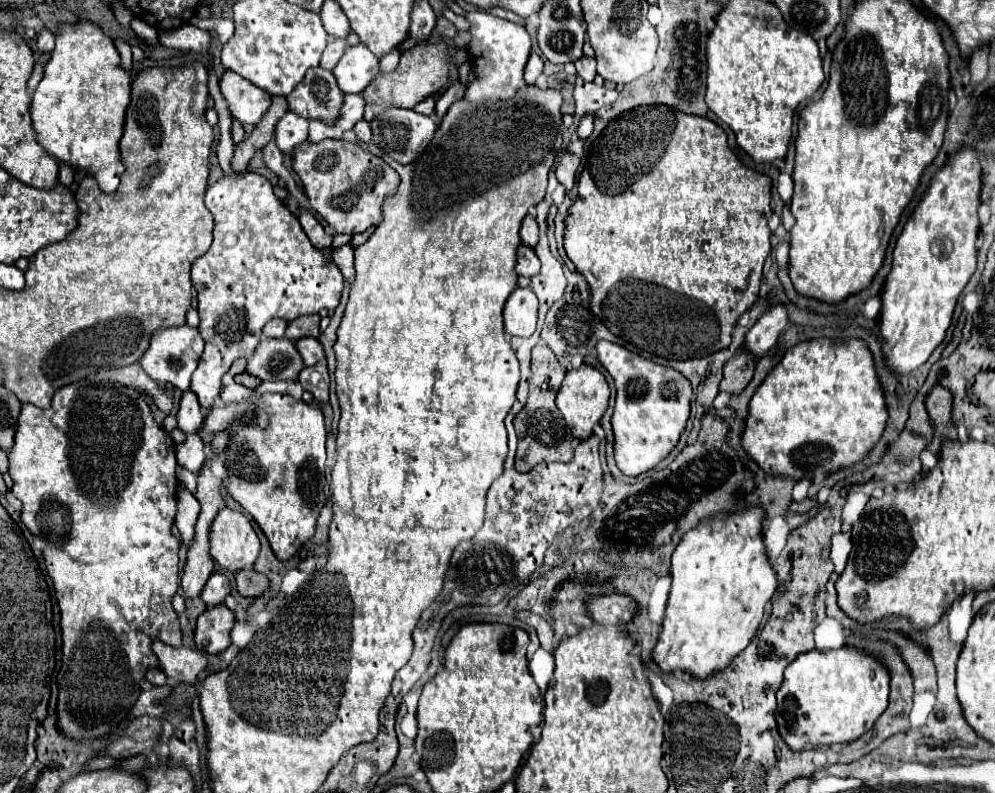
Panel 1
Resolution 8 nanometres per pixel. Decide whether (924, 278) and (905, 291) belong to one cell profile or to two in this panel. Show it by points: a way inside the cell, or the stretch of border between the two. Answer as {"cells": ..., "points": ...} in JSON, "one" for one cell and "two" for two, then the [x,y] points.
{"cells":"one","points":[[908,282]]}

